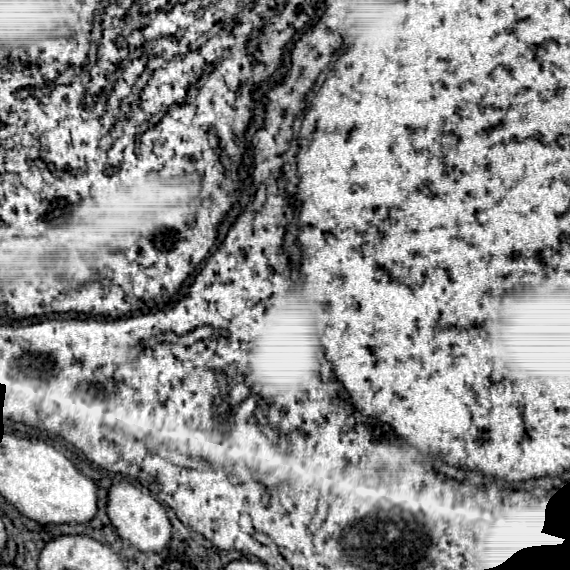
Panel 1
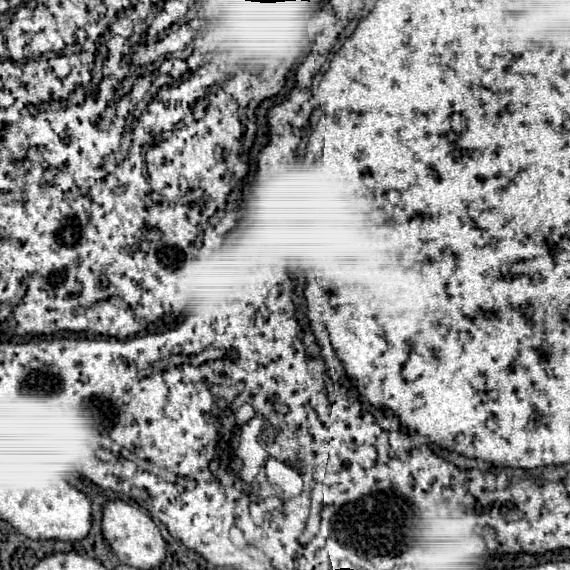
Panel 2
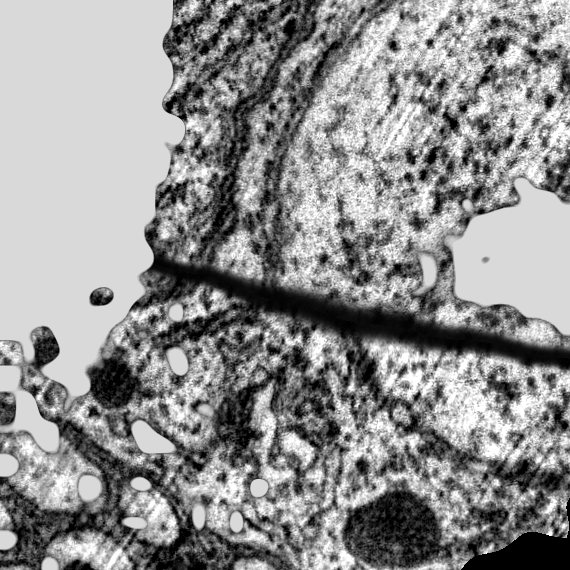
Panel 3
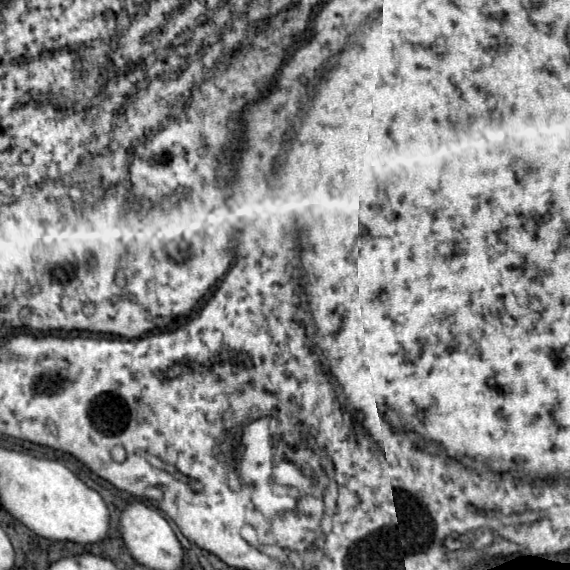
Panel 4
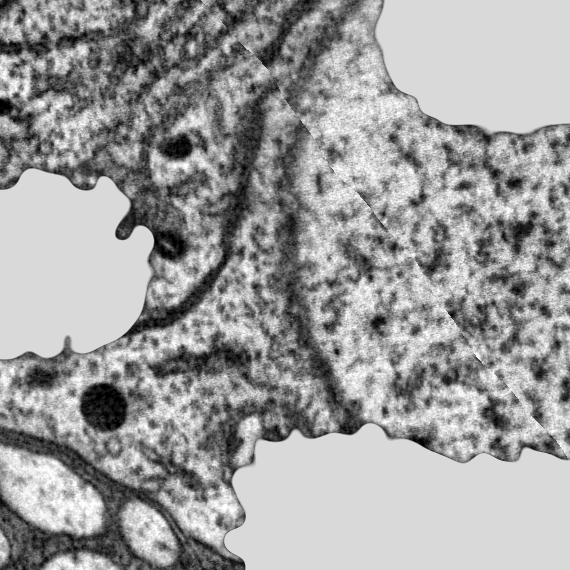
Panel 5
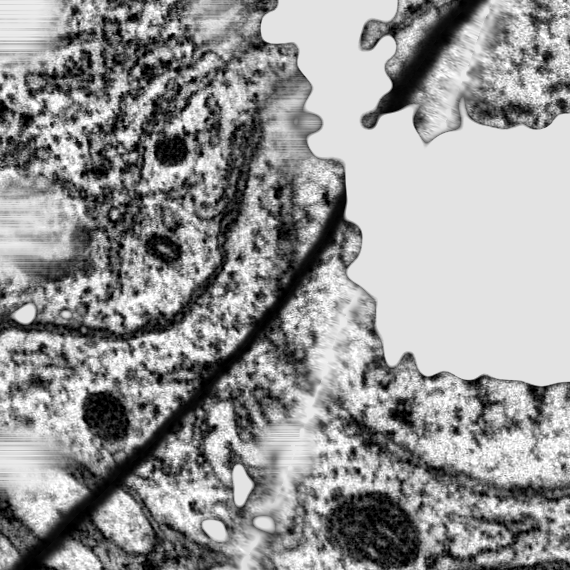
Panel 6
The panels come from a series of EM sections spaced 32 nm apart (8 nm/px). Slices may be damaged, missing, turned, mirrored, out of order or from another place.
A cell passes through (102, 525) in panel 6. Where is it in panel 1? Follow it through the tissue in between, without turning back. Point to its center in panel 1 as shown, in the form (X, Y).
(139, 519)

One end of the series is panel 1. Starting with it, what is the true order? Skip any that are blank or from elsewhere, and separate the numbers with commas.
1, 2, 3, 4, 5, 6

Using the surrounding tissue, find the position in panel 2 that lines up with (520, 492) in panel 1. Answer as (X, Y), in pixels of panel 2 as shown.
(529, 476)

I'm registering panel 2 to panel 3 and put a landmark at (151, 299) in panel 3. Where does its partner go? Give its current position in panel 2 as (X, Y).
(135, 334)

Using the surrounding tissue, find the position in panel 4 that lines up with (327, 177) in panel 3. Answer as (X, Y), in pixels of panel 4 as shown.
(335, 172)

